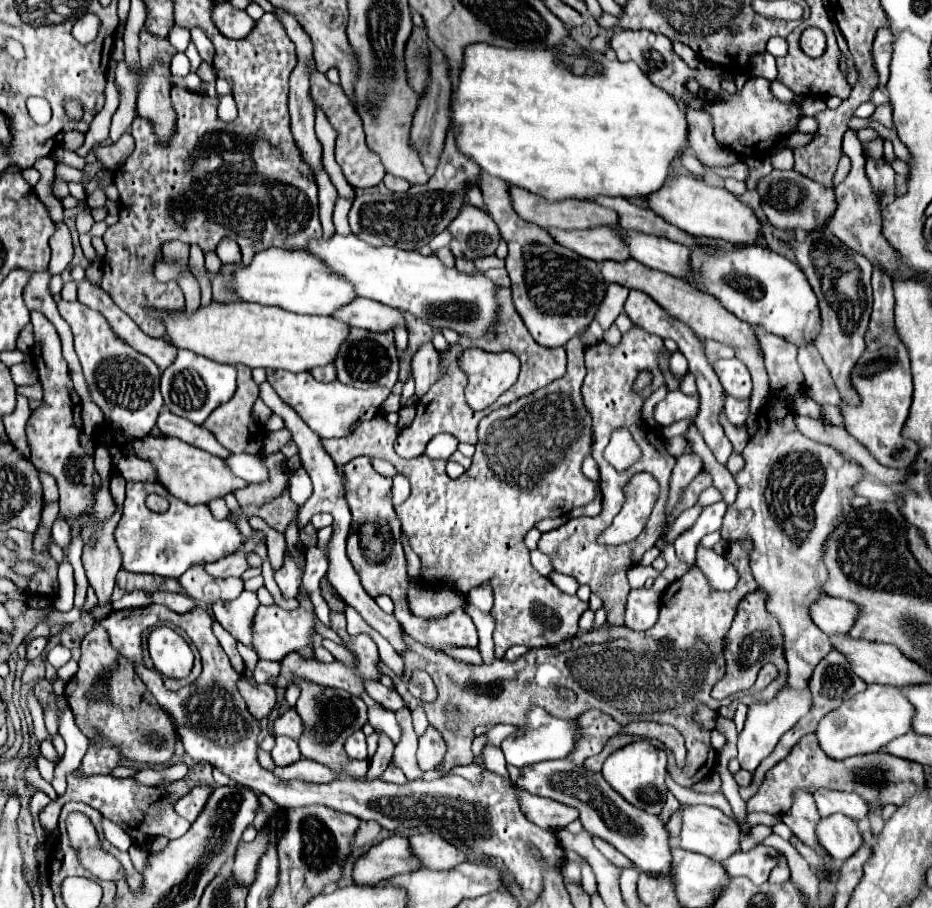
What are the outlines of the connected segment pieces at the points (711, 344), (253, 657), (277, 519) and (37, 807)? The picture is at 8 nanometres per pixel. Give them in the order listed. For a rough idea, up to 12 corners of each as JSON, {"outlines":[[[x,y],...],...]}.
{"outlines":[[[706,340],[710,364],[718,358],[734,358],[736,352],[728,344]],[[237,642],[245,666],[253,672],[258,661],[252,648]],[[288,490],[261,507],[242,506],[246,518],[260,516],[284,534],[298,506]],[[36,792],[30,800],[32,816],[50,804],[46,792]]]}

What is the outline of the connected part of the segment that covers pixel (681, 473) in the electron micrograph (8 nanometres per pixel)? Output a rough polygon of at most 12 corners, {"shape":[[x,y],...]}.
{"shape":[[694,452],[678,458],[670,478],[666,506],[668,524],[682,490],[702,470],[702,458]]}

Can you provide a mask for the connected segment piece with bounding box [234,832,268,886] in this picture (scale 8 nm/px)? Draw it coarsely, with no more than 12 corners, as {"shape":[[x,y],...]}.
{"shape":[[266,834],[240,842],[234,860],[234,878],[252,884],[256,864],[268,846]]}

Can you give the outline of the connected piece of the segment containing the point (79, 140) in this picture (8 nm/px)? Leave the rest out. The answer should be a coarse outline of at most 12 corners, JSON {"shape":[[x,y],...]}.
{"shape":[[66,132],[62,142],[70,150],[84,144],[82,132]]}

